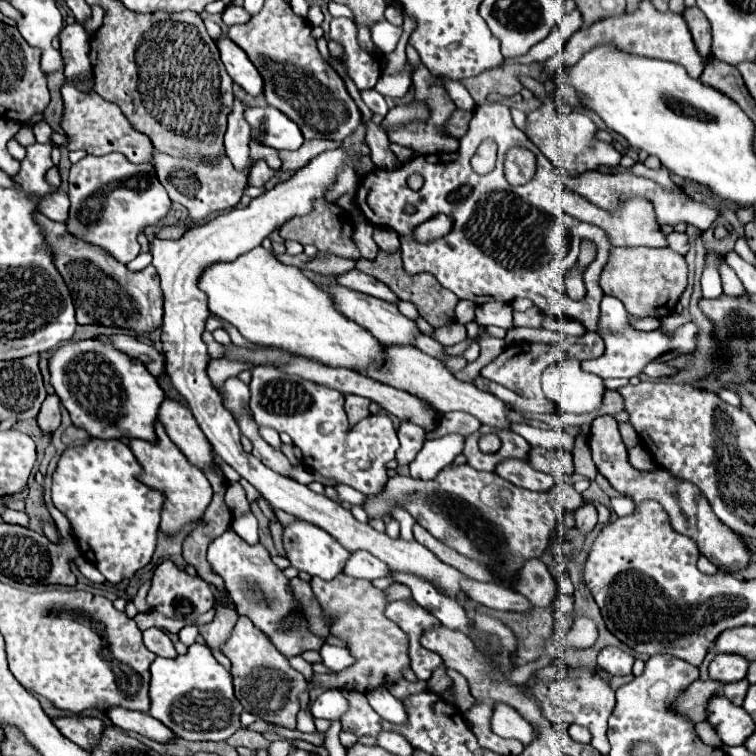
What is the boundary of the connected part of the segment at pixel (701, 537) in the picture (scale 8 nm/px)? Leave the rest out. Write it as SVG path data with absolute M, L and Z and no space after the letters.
M601 415L591 423L591 433L589 433L587 443L589 443L591 455L593 455L593 463L597 465L599 473L611 483L613 489L617 489L621 495L631 497L635 503L639 503L643 499L659 501L663 505L663 509L667 511L669 523L675 529L675 533L689 535L689 539L693 539L697 543L699 553L705 555L707 559L711 559L711 563L717 569L727 571L727 573L737 573L749 563L751 553L745 547L741 535L737 535L735 531L725 527L719 519L715 519L711 505L707 503L707 499L703 497L699 487L695 487L691 481L671 475L671 471L667 471L663 467L657 467L655 471L637 471L635 467L631 467L631 463L627 459L627 447L623 445L619 429L617 429L617 421L611 415Z

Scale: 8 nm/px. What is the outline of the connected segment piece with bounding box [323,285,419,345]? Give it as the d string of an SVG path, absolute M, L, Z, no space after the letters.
M333 285L333 287L323 287L323 291L327 291L331 295L331 299L335 299L335 307L339 307L339 311L343 311L343 315L347 315L351 321L363 325L367 331L371 331L371 335L375 335L379 339L379 343L383 345L391 345L391 343L399 343L399 345L411 345L411 341L415 339L415 335L419 333L417 325L403 317L395 305L375 299L371 295L341 287L341 285Z

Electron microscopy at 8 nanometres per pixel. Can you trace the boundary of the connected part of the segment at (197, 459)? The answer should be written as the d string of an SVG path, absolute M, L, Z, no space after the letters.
M165 399L159 407L157 419L163 423L167 435L183 451L183 455L199 469L215 469L211 445L203 431L197 427L189 407L177 399Z

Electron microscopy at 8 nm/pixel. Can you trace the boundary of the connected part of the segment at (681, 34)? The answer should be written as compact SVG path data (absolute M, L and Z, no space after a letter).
M643 1L639 5L639 9L631 15L623 13L623 15L617 15L617 17L607 17L603 21L597 21L597 23L585 27L585 29L579 29L569 39L563 53L557 55L559 61L561 61L561 67L577 63L583 57L583 53L589 51L591 47L595 47L597 43L613 43L621 51L627 51L627 53L635 53L635 55L663 59L663 61L683 65L687 69L687 73L695 79L699 79L699 75L703 73L703 59L695 49L695 43L691 39L691 33L689 33L685 19L681 15L671 13L671 11L665 11L665 13L655 11L655 7L649 1Z

